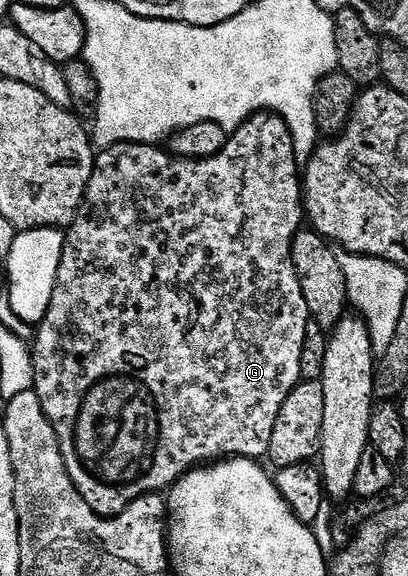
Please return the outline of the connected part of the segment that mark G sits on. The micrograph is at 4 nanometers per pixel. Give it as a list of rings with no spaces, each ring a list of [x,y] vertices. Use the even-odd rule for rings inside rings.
[[[259,111],[245,122],[244,128],[230,134],[221,152],[215,153],[206,159],[177,158],[168,150],[148,143],[117,143],[114,147],[104,148],[93,160],[93,172],[89,178],[89,184],[85,190],[85,196],[81,207],[74,215],[72,223],[68,224],[65,231],[65,244],[63,245],[63,257],[59,261],[59,273],[55,277],[55,293],[51,293],[51,305],[47,305],[47,313],[41,322],[36,324],[37,340],[32,340],[33,352],[33,389],[39,397],[43,407],[43,413],[51,421],[55,433],[59,437],[59,445],[63,461],[67,467],[67,473],[75,485],[75,489],[87,501],[87,505],[102,517],[112,517],[125,510],[140,496],[161,493],[172,487],[185,475],[185,472],[210,461],[220,461],[226,457],[238,459],[264,460],[269,453],[271,445],[271,433],[275,429],[275,417],[279,417],[279,409],[283,409],[283,401],[287,401],[289,394],[302,382],[300,375],[300,354],[303,353],[305,334],[310,321],[307,301],[303,301],[303,289],[297,280],[297,274],[293,268],[291,257],[291,245],[297,232],[303,227],[303,179],[299,174],[299,160],[295,153],[293,138],[289,132],[289,126],[283,121],[283,117],[274,115],[272,111]],[[121,247],[129,255],[121,255]]]

